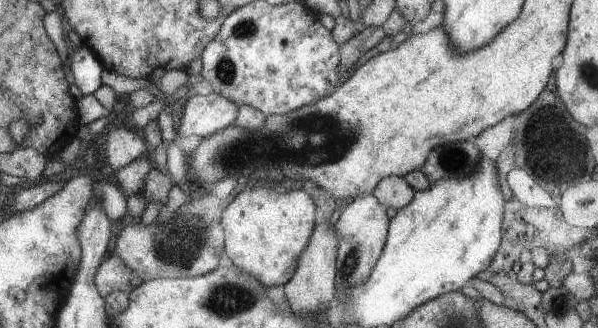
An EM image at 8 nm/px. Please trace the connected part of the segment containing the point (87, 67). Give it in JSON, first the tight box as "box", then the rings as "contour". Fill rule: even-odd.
{"box":[70,45,103,96],"contour":[[[81,45],[71,55],[70,61],[75,89],[83,96],[92,94],[101,84],[99,80],[99,73],[103,70],[101,60],[89,48]]]}

